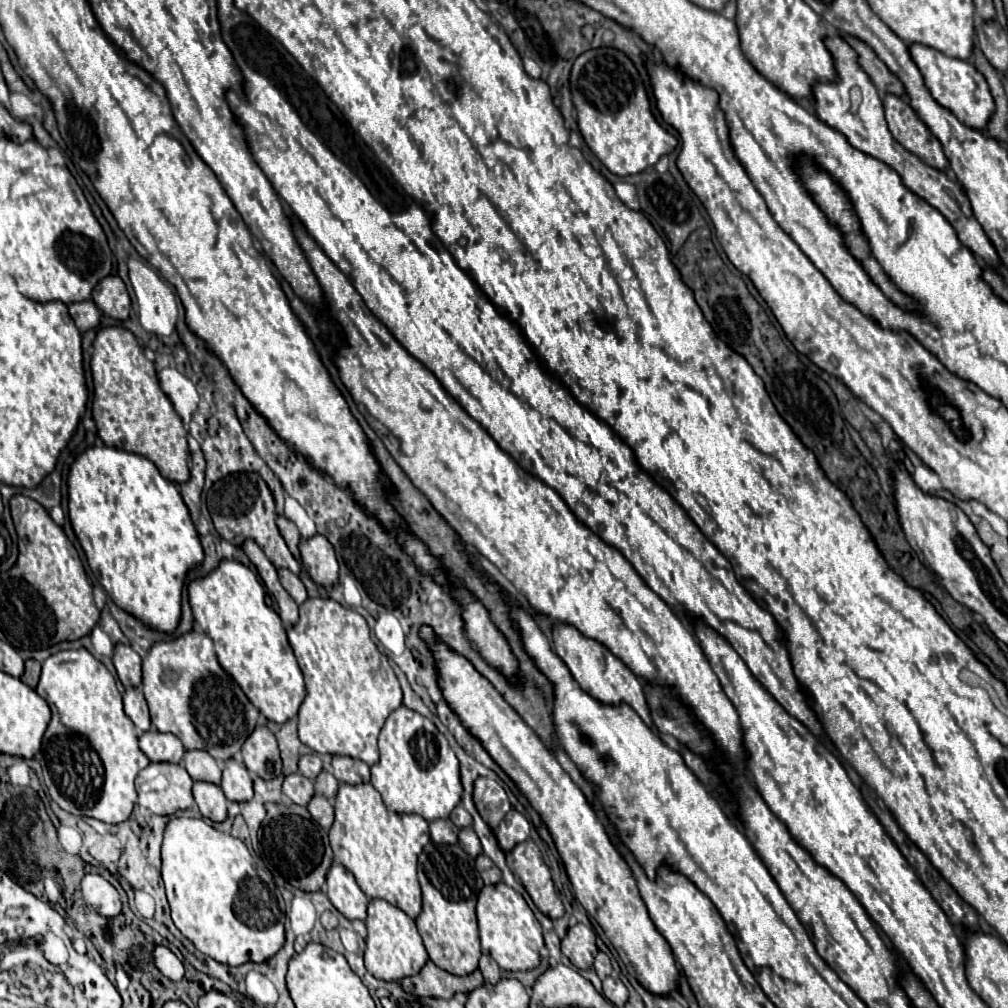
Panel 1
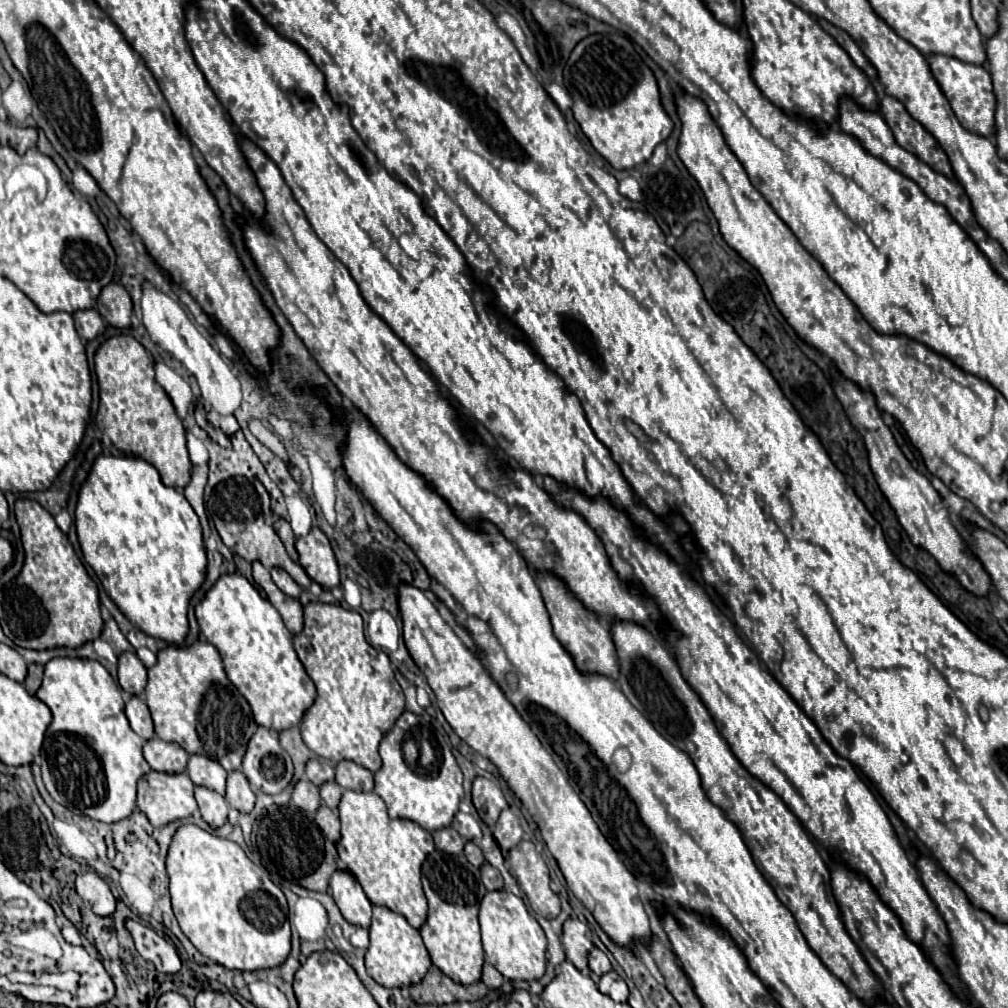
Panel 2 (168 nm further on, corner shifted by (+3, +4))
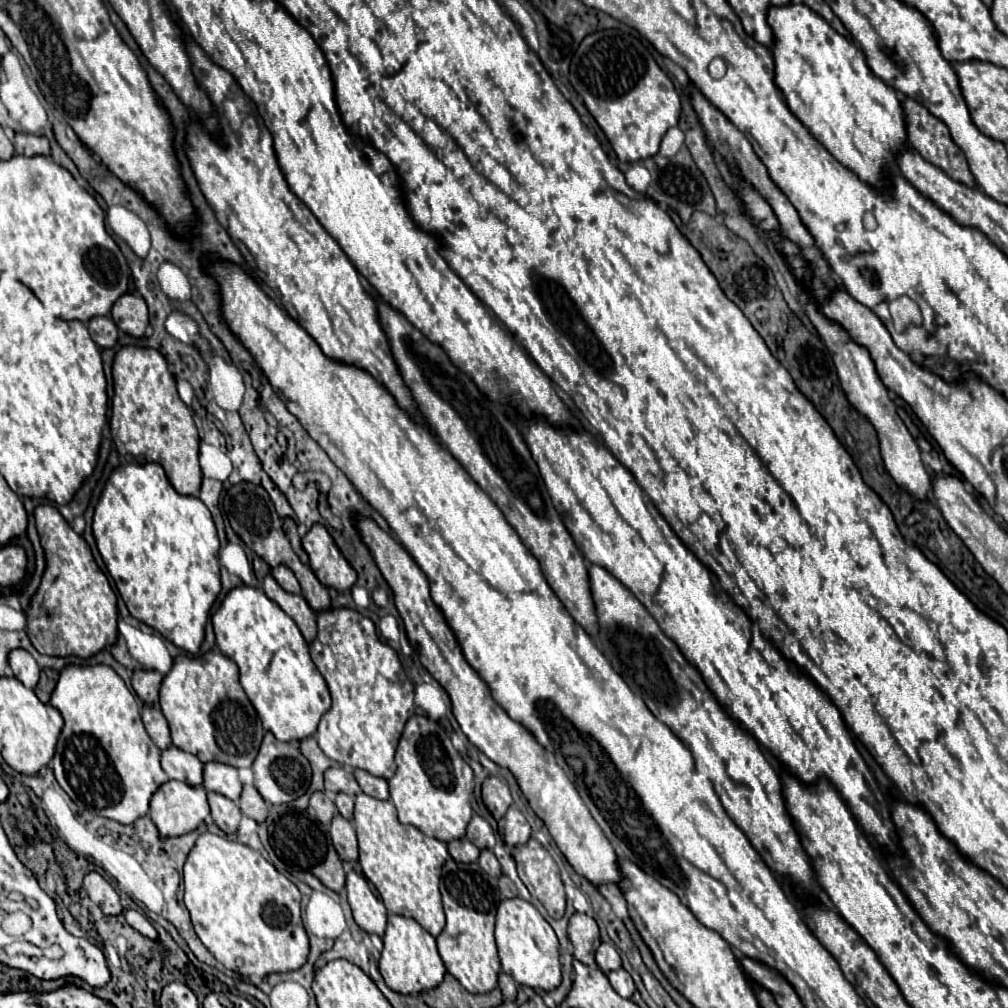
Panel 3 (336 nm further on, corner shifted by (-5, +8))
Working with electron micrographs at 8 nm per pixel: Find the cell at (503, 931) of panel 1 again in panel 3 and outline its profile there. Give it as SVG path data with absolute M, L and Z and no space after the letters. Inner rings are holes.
M511 898L503 900L497 908L495 938L499 948L499 958L503 972L511 974L517 984L535 990L555 990L561 984L561 964L559 964L559 940L549 926L549 922L535 910L533 904Z

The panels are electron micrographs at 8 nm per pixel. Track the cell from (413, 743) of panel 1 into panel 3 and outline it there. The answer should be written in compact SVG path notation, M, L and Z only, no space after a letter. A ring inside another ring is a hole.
M413 716L407 722L403 736L399 740L395 764L397 764L397 772L389 780L389 792L391 792L391 802L395 804L397 814L399 814L399 822L411 824L411 826L419 828L423 834L433 836L443 842L463 838L465 830L467 830L467 822L473 816L471 802L469 802L471 794L473 794L473 770L461 758L461 754L453 748L449 734L439 724L431 724L425 716Z

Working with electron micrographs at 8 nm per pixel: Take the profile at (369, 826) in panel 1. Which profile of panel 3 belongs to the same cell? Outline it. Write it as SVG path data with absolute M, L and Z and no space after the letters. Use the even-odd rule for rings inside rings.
M367 794L355 796L353 826L359 838L359 864L363 874L379 890L387 910L405 918L415 918L431 936L439 936L445 926L441 904L441 868L449 858L447 844L425 836L415 826L405 826L397 820L395 806L389 800L377 800Z

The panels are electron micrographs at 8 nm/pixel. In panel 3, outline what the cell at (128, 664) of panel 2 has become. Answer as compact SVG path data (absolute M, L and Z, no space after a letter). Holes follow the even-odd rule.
M135 670L133 674L133 690L147 706L155 706L159 702L159 688L163 676L155 670Z

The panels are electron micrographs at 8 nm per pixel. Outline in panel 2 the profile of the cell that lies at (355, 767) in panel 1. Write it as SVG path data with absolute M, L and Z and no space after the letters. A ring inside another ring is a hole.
M341 760L335 764L335 782L343 790L355 790L355 792L373 790L373 774L351 760Z

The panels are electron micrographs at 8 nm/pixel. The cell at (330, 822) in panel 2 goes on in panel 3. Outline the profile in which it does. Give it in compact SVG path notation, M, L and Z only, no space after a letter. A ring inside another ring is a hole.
M337 814L331 822L331 838L333 838L333 846L339 854L341 860L357 864L359 858L359 846L357 846L357 836L355 836L355 828L349 820L345 820L341 814Z

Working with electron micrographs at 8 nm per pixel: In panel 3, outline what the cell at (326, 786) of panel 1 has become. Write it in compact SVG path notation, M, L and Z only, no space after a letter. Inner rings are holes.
M337 794L337 810L339 814L345 818L345 820L351 820L353 818L353 806L355 806L355 798L353 796L347 796L347 794Z

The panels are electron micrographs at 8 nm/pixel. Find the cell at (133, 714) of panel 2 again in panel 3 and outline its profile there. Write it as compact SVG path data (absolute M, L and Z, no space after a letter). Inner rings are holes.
M145 706L143 708L143 724L145 724L151 740L161 750L167 750L167 746L171 746L171 734L169 734L167 720L157 706Z

